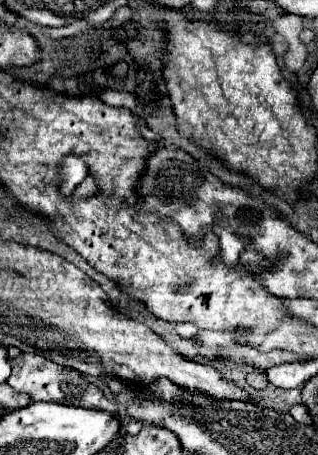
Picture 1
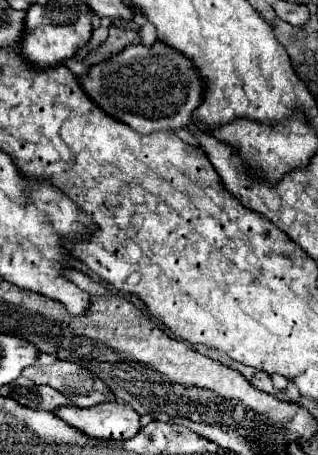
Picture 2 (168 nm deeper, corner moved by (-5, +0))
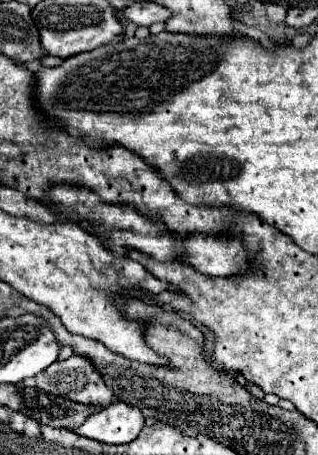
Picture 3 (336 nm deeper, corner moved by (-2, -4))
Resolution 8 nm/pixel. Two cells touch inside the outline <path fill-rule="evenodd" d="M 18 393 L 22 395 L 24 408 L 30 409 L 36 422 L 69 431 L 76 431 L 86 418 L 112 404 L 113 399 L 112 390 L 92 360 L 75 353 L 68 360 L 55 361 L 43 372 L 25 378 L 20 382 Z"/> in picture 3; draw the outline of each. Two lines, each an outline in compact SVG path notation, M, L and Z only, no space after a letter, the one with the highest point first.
M73 354L68 360L62 362L55 361L51 366L45 368L43 372L25 378L20 385L32 388L40 388L45 393L53 396L61 396L72 400L72 402L79 402L79 404L101 405L103 407L112 404L113 394L112 390L105 384L103 375L100 374L97 367L94 367L92 360Z
M19 385L23 406L41 425L76 431L90 415L103 409L101 405L79 404L61 396L45 393L40 388Z

